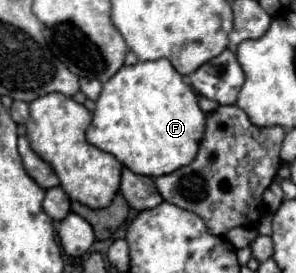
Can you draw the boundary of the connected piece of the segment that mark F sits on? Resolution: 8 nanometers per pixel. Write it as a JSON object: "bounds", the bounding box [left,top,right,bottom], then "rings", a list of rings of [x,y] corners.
{"bounds":[87,58,205,176],"rings":[[[167,58],[153,62],[137,62],[135,66],[123,66],[111,80],[103,84],[97,100],[93,122],[87,128],[87,142],[95,148],[113,154],[125,168],[143,176],[163,176],[187,166],[195,156],[205,130],[205,114],[197,104],[195,90],[183,80]]]}

